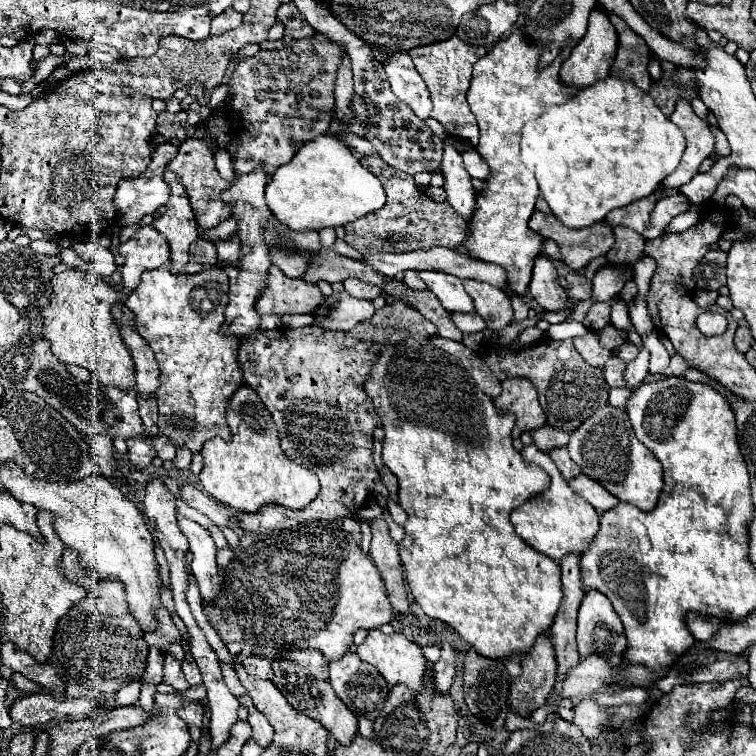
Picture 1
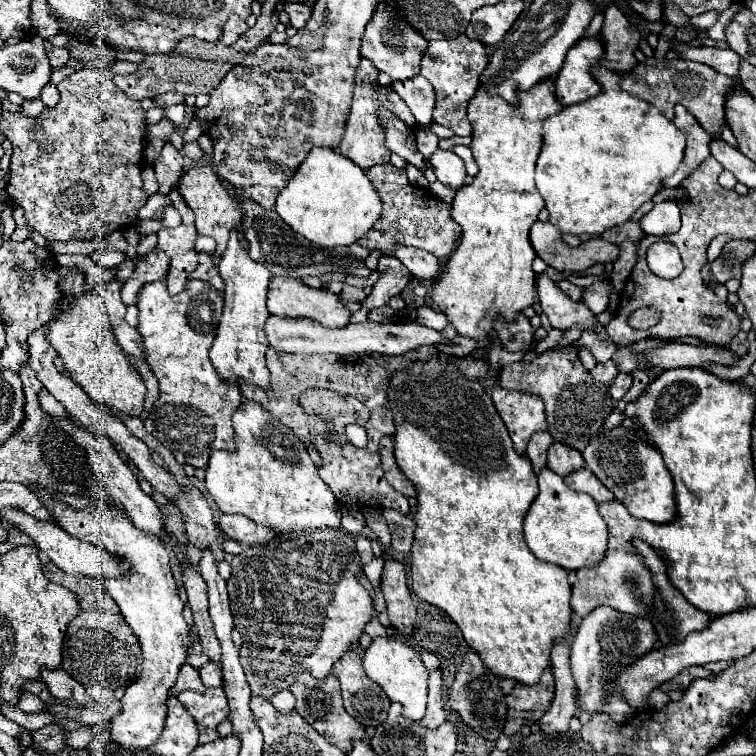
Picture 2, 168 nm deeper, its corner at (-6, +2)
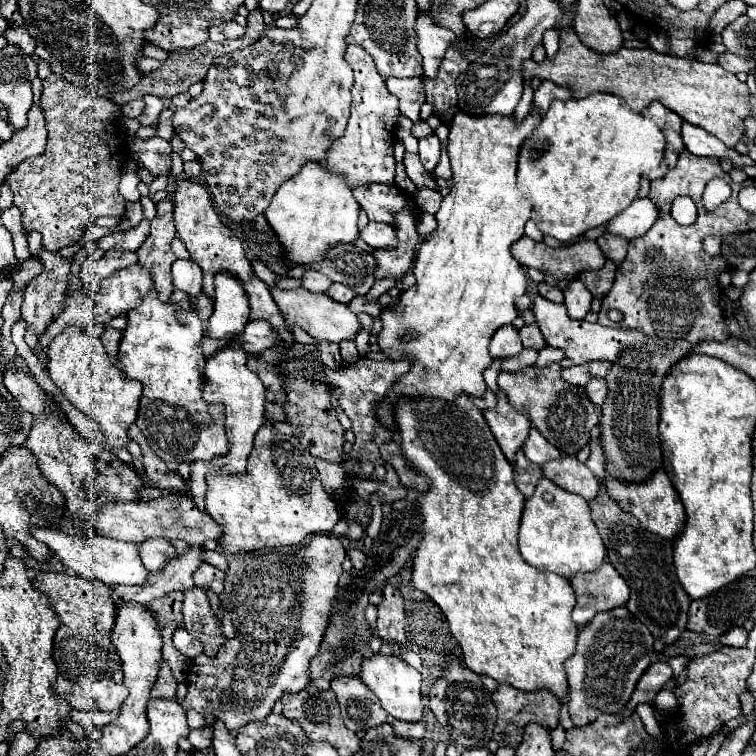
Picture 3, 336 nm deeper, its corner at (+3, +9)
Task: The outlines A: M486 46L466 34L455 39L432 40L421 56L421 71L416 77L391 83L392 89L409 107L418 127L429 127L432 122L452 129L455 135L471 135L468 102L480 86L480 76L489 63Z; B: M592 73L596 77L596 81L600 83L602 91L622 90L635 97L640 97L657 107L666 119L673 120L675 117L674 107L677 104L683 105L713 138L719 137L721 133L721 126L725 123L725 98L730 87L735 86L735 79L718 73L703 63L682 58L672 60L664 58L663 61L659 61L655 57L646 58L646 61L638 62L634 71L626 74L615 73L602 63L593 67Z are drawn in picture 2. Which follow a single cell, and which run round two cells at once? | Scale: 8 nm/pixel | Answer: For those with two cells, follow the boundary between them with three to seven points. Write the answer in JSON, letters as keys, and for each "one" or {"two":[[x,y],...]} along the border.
{"A":{"two":[[419,74],[430,83],[434,91],[433,121]]},"B":"one"}

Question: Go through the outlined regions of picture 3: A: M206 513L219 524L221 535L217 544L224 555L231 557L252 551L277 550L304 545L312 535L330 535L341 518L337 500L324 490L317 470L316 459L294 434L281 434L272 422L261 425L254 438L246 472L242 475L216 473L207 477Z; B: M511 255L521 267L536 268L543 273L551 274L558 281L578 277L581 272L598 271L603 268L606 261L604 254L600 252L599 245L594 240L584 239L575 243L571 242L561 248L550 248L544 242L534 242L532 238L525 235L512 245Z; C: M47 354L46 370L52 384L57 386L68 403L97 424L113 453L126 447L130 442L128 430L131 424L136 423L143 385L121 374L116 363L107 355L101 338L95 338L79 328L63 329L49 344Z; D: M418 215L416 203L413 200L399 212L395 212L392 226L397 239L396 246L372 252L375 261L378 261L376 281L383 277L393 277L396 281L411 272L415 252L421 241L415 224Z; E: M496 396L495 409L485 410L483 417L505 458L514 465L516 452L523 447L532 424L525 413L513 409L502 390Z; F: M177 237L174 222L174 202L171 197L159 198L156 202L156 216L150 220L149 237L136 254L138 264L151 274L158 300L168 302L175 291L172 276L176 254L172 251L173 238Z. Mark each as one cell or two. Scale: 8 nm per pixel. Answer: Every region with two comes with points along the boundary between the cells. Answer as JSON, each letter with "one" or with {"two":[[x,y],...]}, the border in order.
{"A":"one","B":"one","C":"one","D":"one","E":"one","F":"one"}

